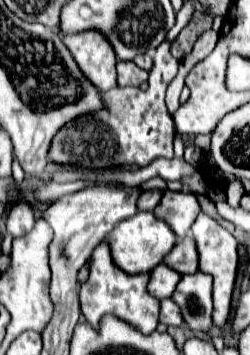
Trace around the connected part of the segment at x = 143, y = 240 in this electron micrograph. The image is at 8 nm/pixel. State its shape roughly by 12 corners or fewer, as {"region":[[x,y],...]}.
{"region":[[143,211],[105,237],[115,265],[149,273],[177,239]]}

